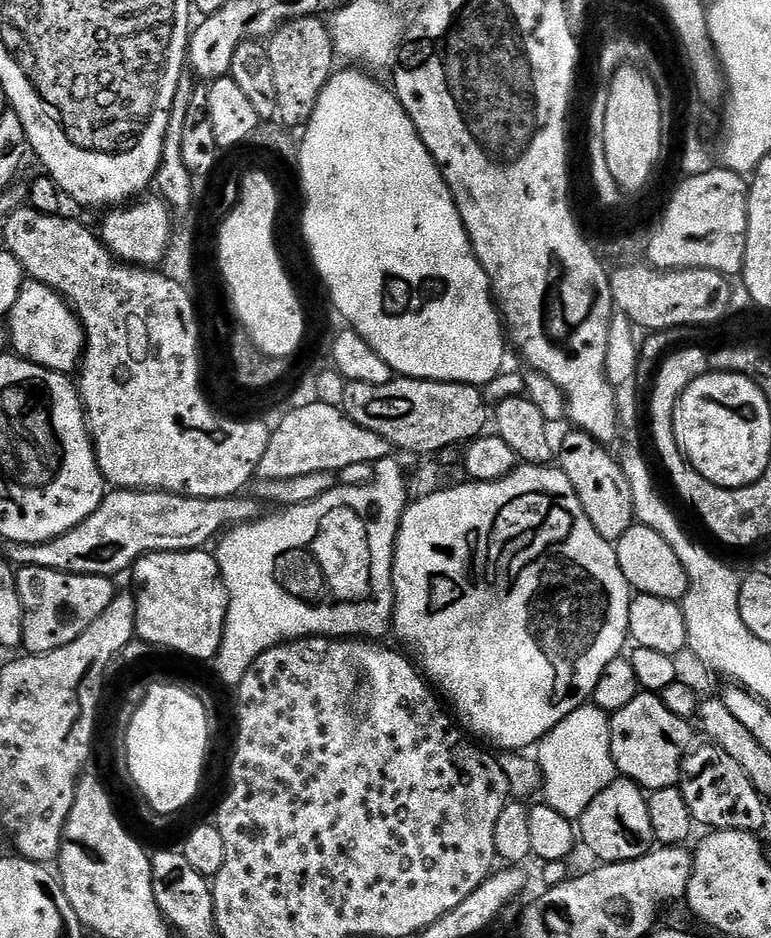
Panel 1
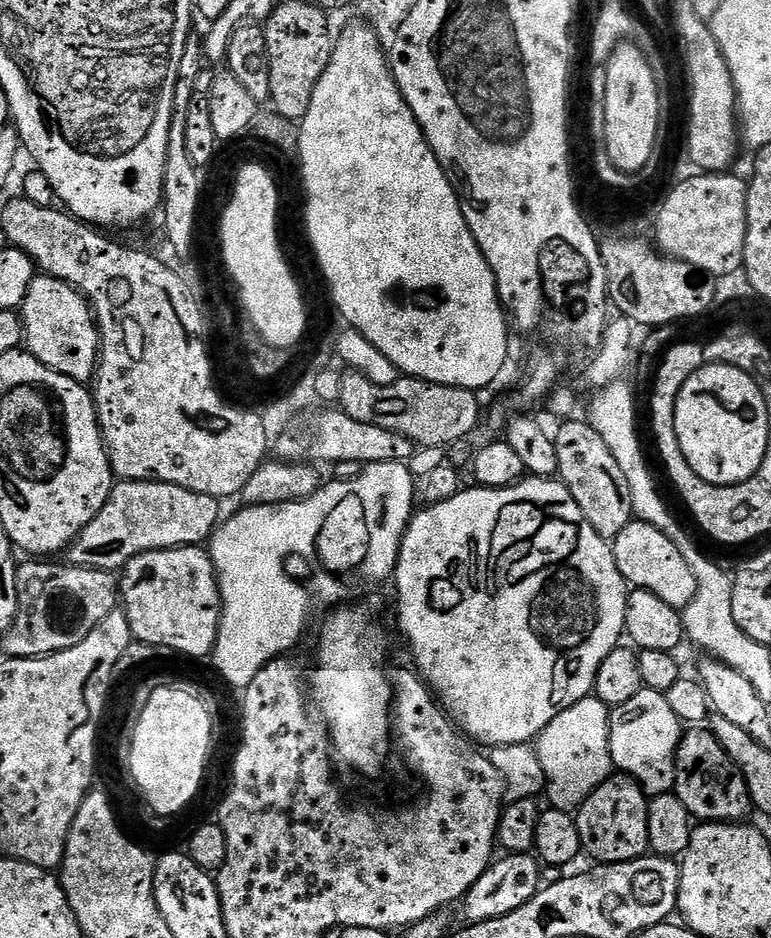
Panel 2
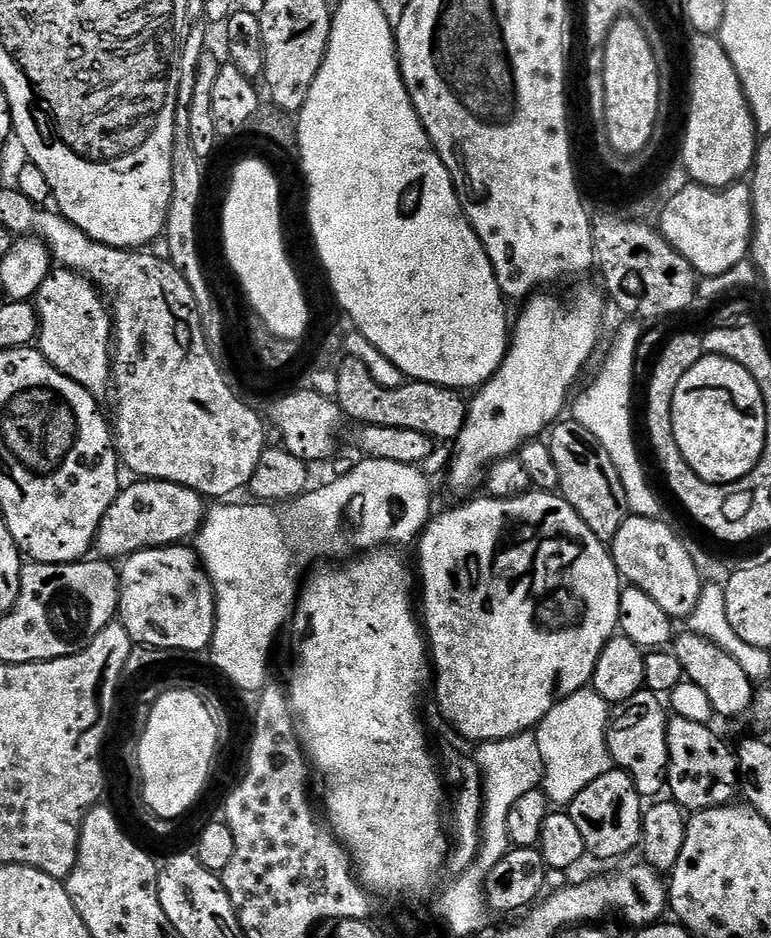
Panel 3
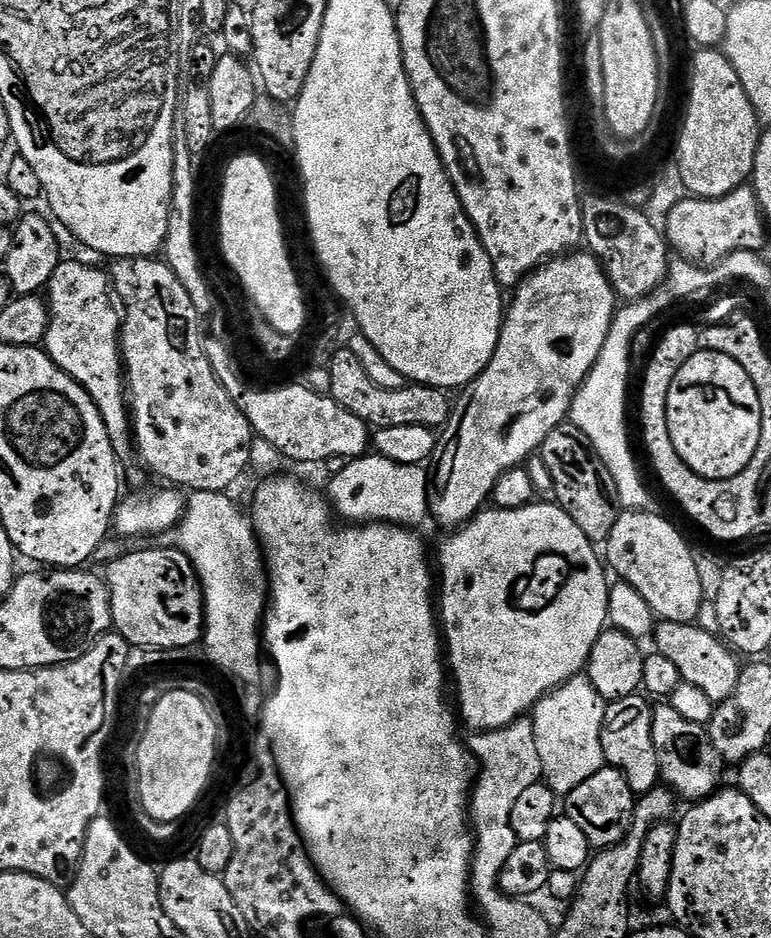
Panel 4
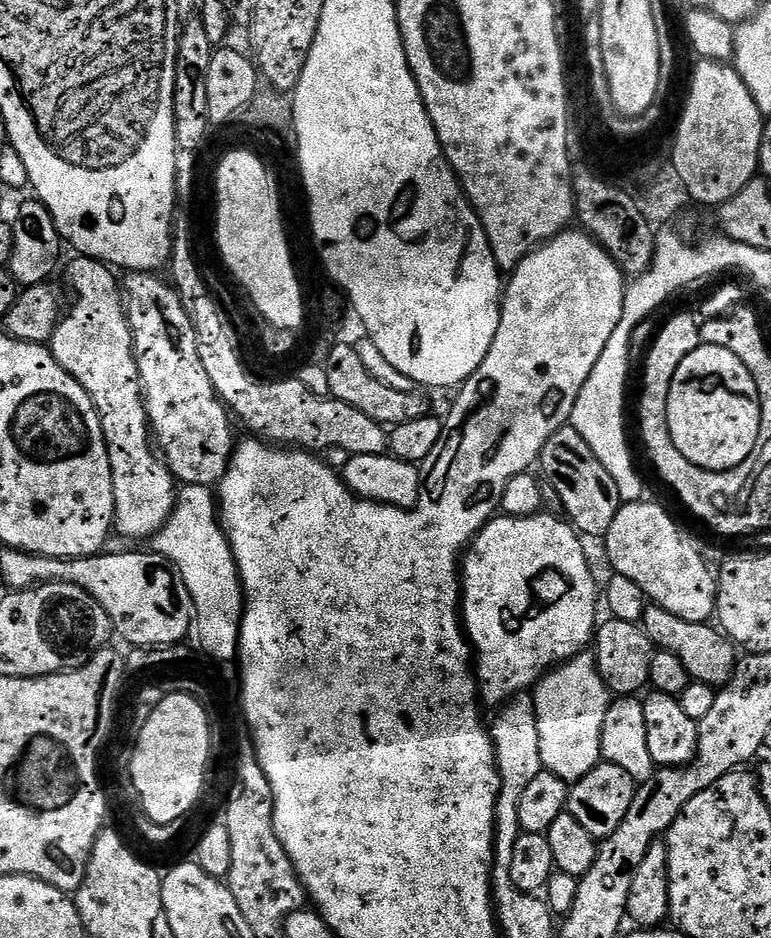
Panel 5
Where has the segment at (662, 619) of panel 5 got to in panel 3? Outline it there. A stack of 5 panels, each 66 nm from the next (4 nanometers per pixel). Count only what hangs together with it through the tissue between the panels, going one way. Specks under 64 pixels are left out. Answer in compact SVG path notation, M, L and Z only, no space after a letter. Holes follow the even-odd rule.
M684 630L674 640L674 651L678 662L682 666L686 680L703 689L710 698L710 706L713 713L719 716L740 716L744 711L751 709L754 704L754 682L738 666L735 658L730 658L726 650L722 650L714 642L702 638L698 633Z

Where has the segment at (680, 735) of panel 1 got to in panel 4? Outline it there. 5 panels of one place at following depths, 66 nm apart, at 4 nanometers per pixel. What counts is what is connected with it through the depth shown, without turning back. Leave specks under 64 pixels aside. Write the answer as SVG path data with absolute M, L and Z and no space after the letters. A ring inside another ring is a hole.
M643 695L627 696L611 701L604 710L602 726L602 750L605 761L628 779L633 793L651 792L661 783L658 754L655 753L652 733L653 705Z

